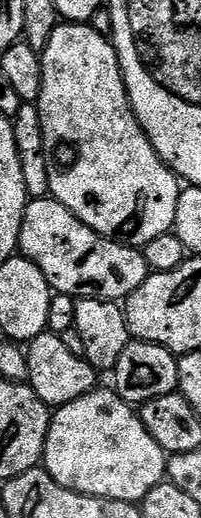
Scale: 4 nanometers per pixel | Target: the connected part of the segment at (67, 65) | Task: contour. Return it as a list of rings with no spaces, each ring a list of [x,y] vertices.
[[[60,24],[42,51],[40,63],[42,92],[38,105],[44,148],[55,163],[48,167],[49,195],[81,218],[91,230],[105,236],[128,234],[129,246],[143,248],[150,240],[163,239],[164,233],[175,227],[182,182],[158,156],[134,116],[115,46],[109,39],[98,36],[91,24]]]

